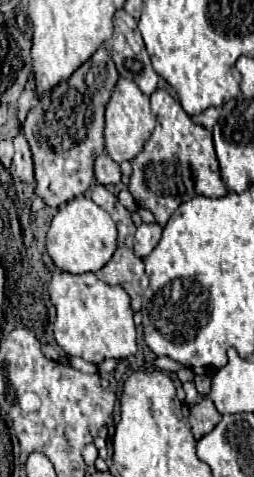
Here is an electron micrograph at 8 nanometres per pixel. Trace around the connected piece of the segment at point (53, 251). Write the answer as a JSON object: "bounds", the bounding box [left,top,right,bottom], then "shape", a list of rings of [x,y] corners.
{"bounds":[46,196,116,274],"shape":[[[80,196],[58,208],[46,236],[46,246],[52,262],[60,270],[70,274],[98,272],[116,250],[116,224],[98,204],[86,196]]]}

